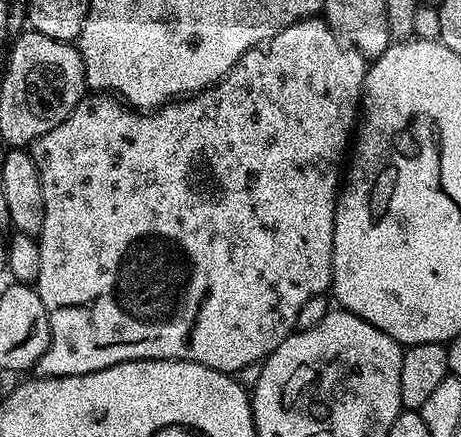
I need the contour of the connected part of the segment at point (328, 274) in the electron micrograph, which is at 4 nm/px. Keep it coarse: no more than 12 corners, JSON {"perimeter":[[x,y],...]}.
{"perimeter":[[323,18],[30,150],[46,379],[239,373],[332,286]]}

